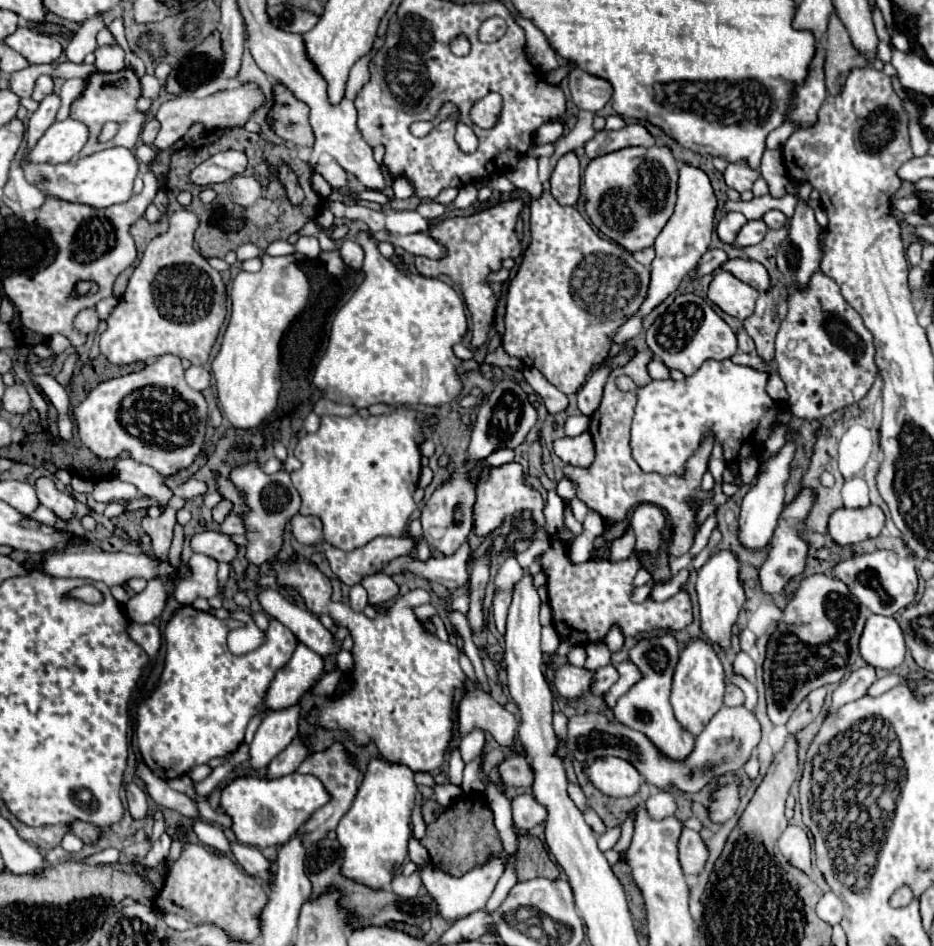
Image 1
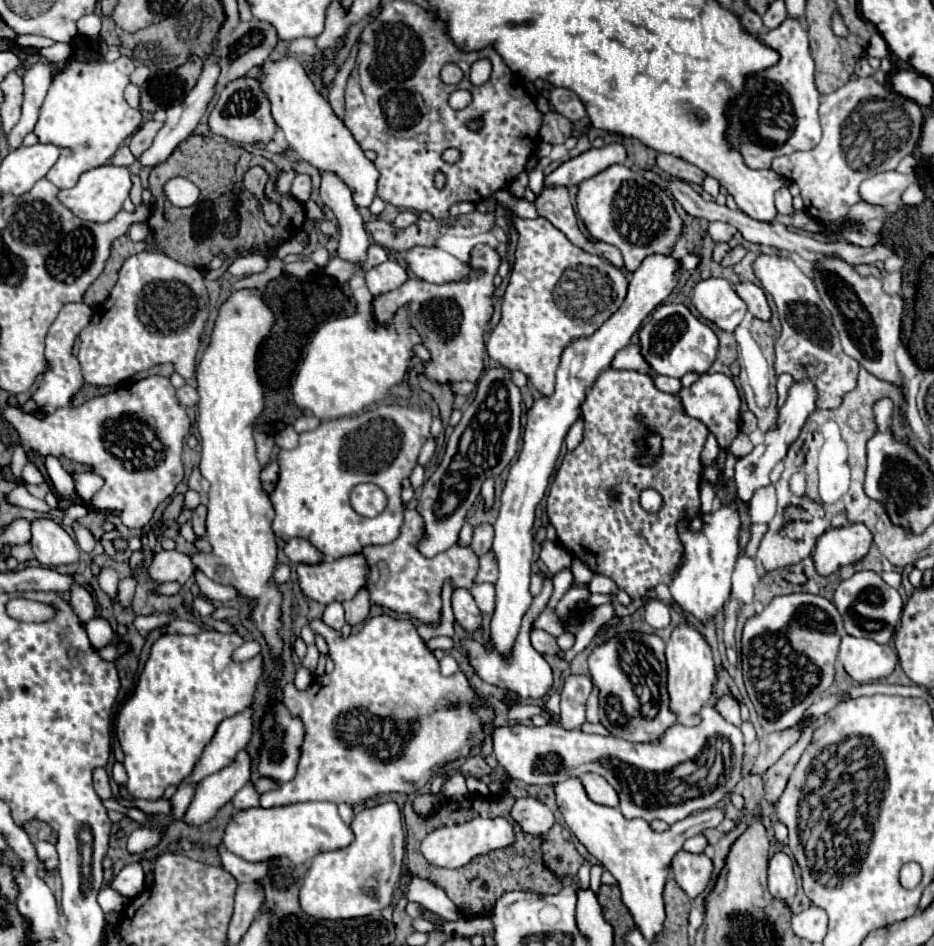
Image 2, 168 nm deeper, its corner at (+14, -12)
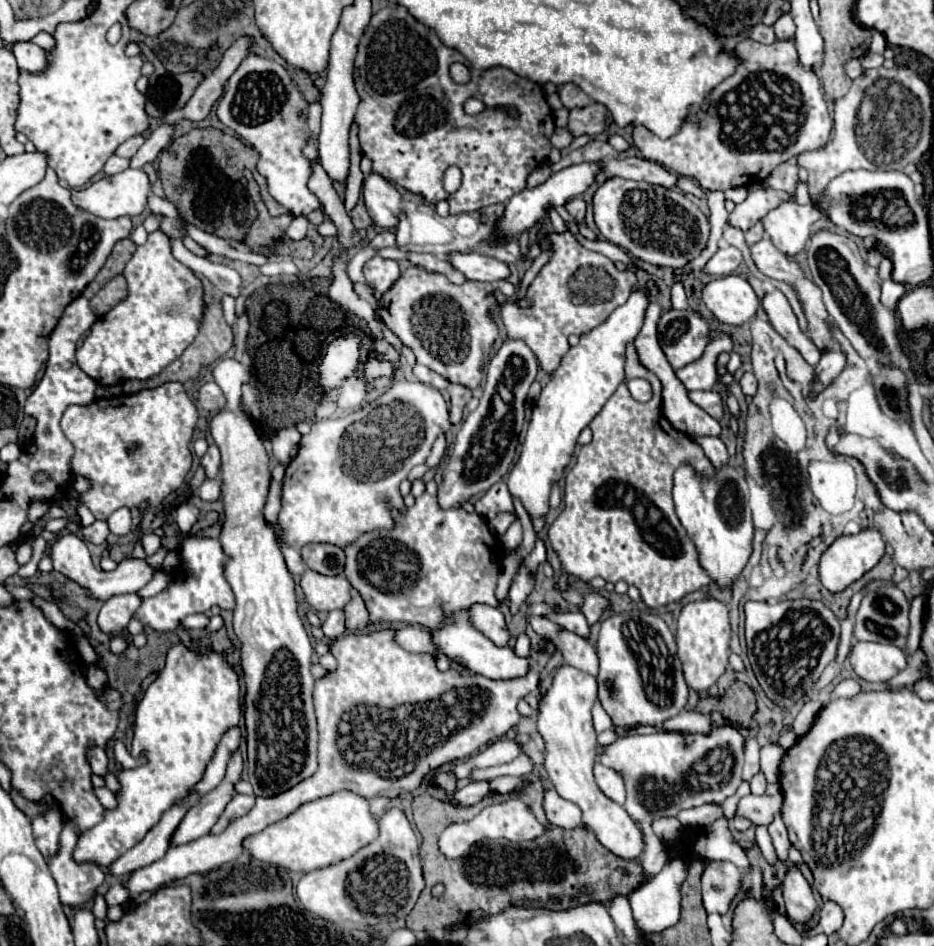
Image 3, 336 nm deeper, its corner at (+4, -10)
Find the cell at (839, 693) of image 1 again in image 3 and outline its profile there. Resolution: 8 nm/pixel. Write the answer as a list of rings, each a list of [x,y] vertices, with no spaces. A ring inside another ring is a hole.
[[[779,813],[779,815],[775,817],[775,821],[769,825],[769,835],[771,835],[773,845],[775,845],[775,849],[777,849],[777,857],[779,857],[781,861],[787,861],[787,853],[789,853],[791,843],[789,843],[789,837],[787,837],[787,829],[785,829],[785,825],[783,825],[783,821],[781,821],[781,813]]]

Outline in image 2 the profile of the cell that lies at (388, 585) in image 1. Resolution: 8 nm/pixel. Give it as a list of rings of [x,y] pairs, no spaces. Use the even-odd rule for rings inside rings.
[[[365,587],[351,599],[343,603],[345,607],[345,619],[351,625],[359,625],[369,617],[369,609],[371,609],[371,599],[369,599],[369,591],[365,591]]]

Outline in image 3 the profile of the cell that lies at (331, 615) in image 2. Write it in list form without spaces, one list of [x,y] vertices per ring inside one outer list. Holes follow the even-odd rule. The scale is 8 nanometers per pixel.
[[[341,609],[331,611],[329,617],[323,621],[321,629],[323,629],[323,635],[327,639],[337,639],[339,635],[343,635],[345,633],[345,615],[343,615],[343,611]]]

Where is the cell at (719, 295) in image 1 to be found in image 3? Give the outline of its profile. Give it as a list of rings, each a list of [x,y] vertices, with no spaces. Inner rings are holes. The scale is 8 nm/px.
[[[739,275],[719,277],[705,285],[703,303],[707,309],[727,325],[743,325],[751,321],[759,309],[759,299],[751,285]]]

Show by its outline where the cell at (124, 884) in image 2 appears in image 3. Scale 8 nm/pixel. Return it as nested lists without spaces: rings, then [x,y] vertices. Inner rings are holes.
[[[115,883],[107,893],[105,893],[107,905],[125,905],[127,903],[127,889],[121,883]]]

